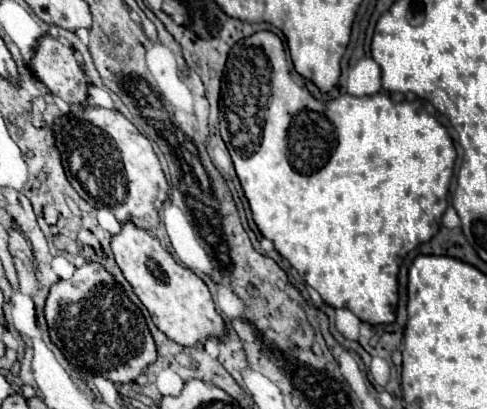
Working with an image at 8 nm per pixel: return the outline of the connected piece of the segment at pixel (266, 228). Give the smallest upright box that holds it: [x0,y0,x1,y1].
[220,30,456,324]

